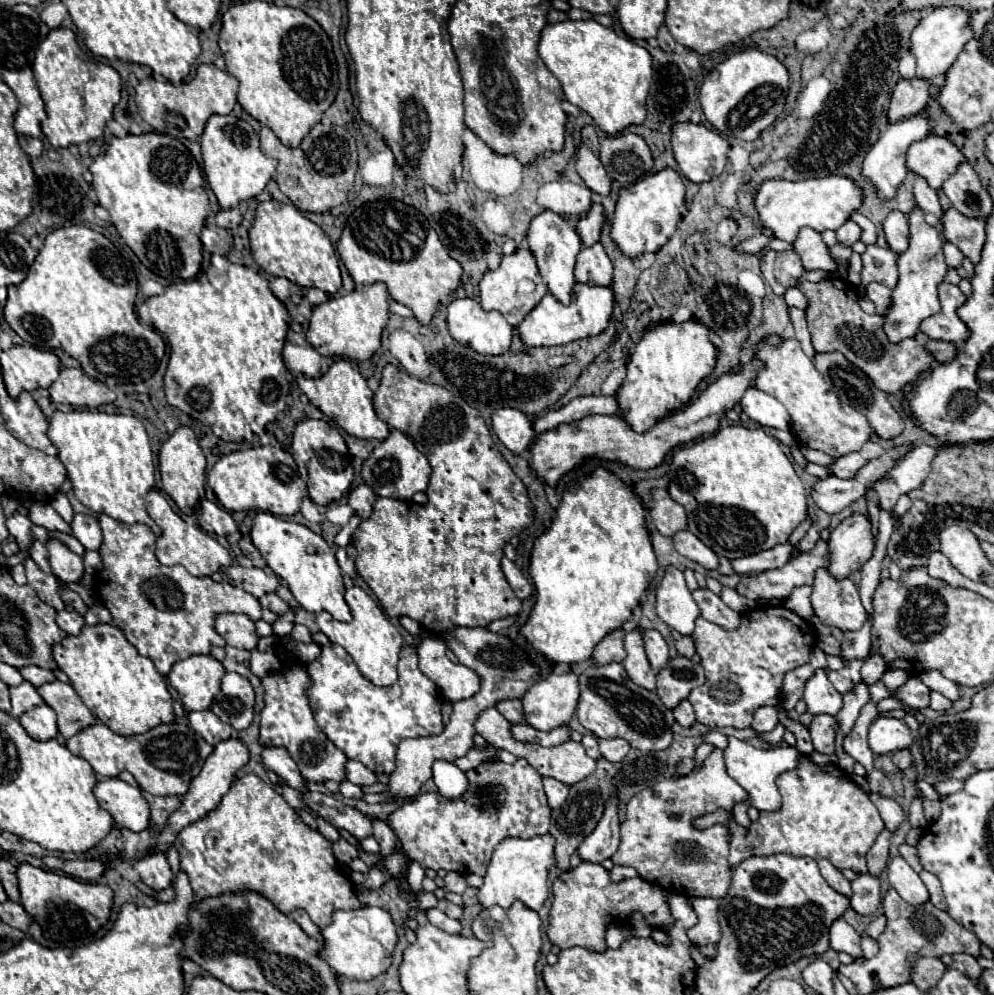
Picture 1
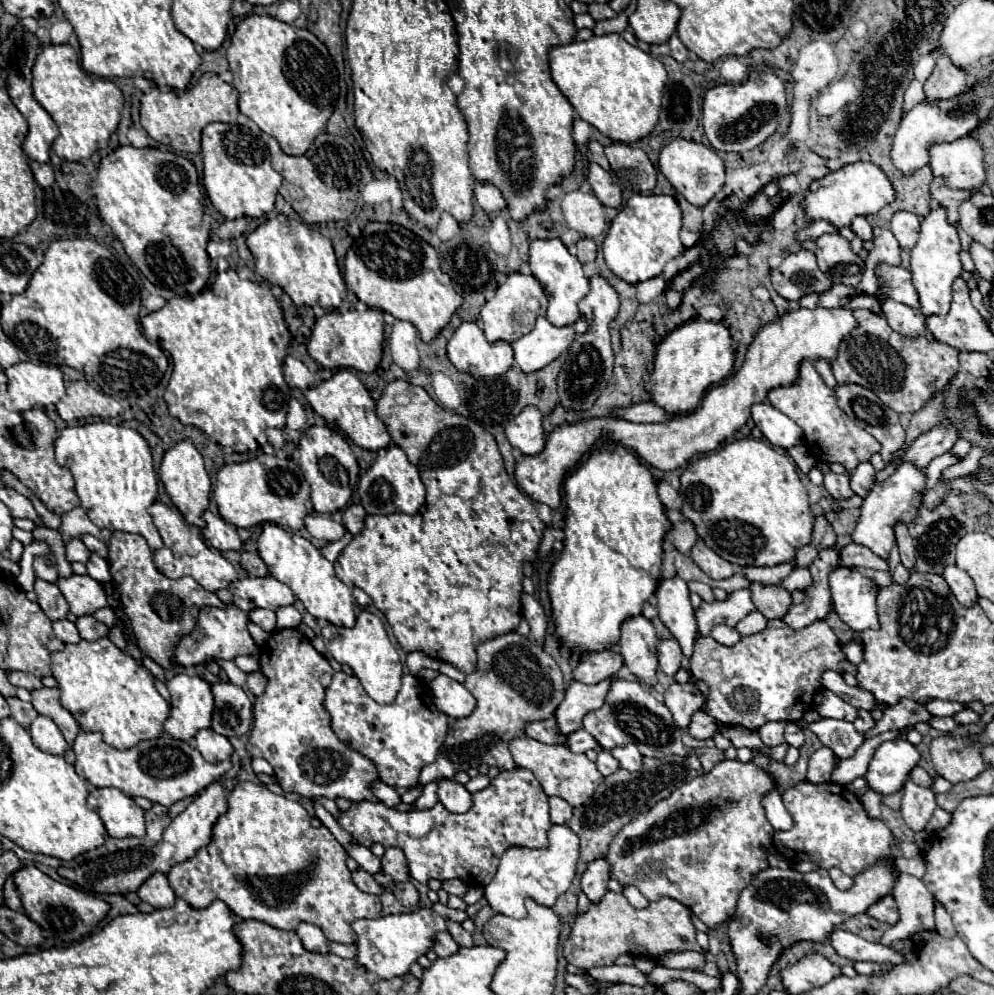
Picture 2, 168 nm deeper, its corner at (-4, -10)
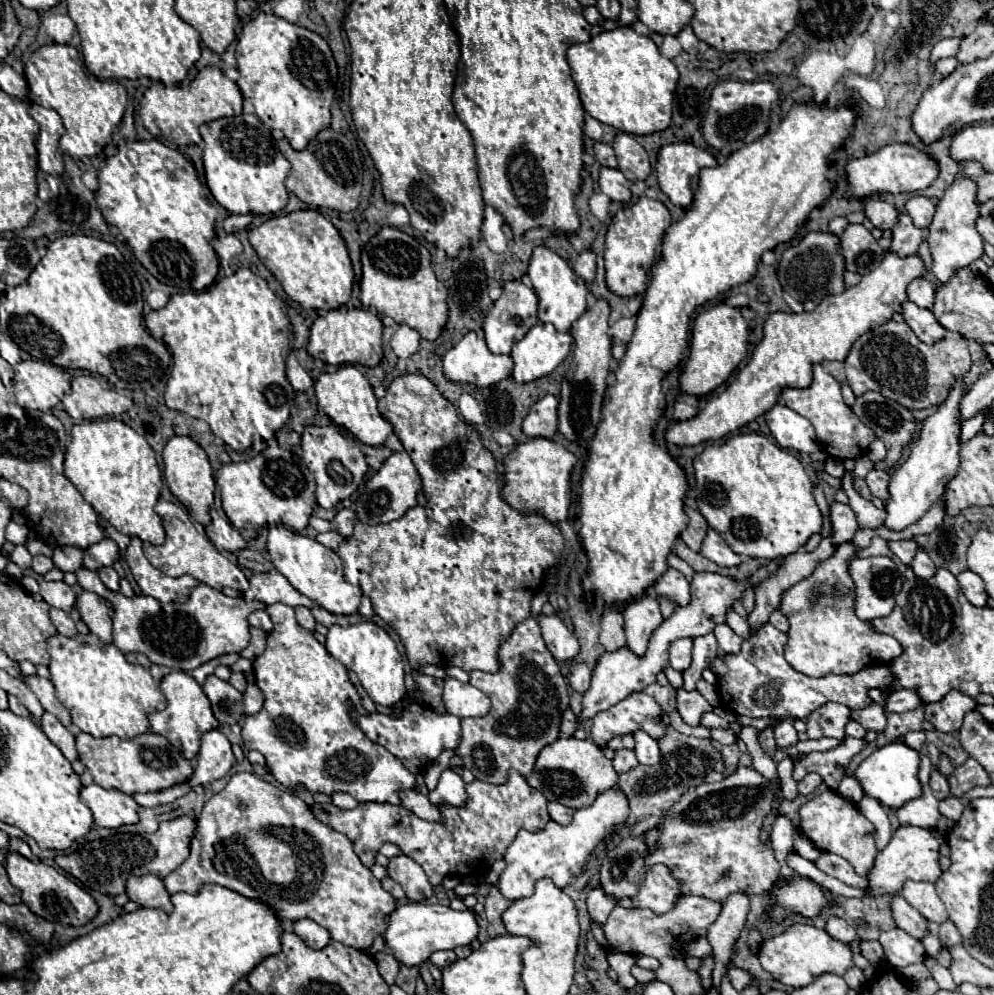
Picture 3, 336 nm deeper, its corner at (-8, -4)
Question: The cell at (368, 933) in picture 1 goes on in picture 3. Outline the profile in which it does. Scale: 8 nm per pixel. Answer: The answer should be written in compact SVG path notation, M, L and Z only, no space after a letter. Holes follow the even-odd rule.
M406 903L396 907L386 917L384 941L400 965L412 967L412 965L424 963L438 949L456 949L460 945L470 945L476 939L476 935L478 935L478 923L476 923L474 911L470 909L454 911L444 905Z

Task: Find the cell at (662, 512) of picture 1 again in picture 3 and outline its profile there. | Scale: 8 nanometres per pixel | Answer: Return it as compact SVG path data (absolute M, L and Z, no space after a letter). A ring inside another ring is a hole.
M686 509L686 515L690 517L690 523L688 527L680 533L680 539L692 549L692 551L700 551L700 545L702 545L702 539L708 531L708 523L706 519L696 511L696 509Z

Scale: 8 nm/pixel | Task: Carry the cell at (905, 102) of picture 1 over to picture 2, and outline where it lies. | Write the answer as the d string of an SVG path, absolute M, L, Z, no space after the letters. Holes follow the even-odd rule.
M938 55L938 63L930 79L924 83L926 89L926 99L936 101L936 99L950 99L962 93L970 85L968 73L962 67L956 67L948 55Z

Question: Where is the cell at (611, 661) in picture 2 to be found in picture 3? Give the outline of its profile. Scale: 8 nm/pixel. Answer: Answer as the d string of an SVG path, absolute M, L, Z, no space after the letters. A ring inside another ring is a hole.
M572 663L570 671L568 671L568 685L578 691L584 693L590 685L592 679L592 667L588 667L586 663Z

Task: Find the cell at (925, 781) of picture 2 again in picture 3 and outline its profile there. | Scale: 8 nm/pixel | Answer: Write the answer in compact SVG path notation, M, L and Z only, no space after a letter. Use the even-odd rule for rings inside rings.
M932 769L932 773L930 773L930 787L932 787L932 793L936 799L946 799L950 795L948 779L938 769Z

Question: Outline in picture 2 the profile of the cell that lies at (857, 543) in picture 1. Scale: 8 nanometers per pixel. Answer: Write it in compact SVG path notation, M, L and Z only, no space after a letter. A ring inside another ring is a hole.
M904 461L896 467L896 471L874 485L874 489L868 493L868 497L864 499L862 505L862 515L860 521L852 533L854 541L860 545L870 547L876 555L880 557L888 557L890 549L896 545L896 537L894 537L894 527L898 523L912 523L912 519L916 519L916 515L920 513L922 507L922 499L924 499L924 487L926 487L926 475L920 467L916 467L910 461Z

